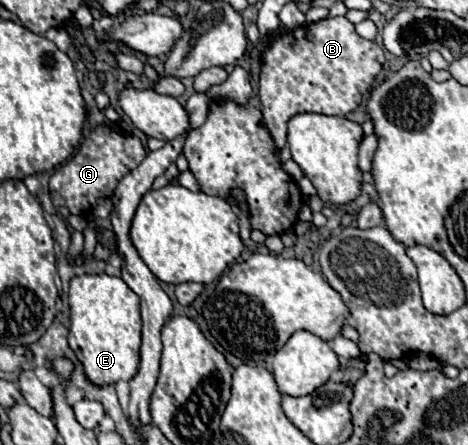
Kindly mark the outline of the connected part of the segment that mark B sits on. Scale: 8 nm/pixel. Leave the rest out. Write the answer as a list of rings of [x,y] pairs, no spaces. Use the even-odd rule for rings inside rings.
[[[344,16],[326,18],[314,24],[304,24],[298,30],[284,34],[282,38],[278,38],[274,44],[266,48],[262,58],[264,60],[262,60],[258,96],[262,102],[264,126],[272,134],[276,148],[282,148],[286,144],[288,120],[296,114],[316,112],[316,114],[326,114],[326,116],[346,116],[348,112],[356,110],[364,94],[372,88],[374,78],[378,76],[384,64],[382,48],[376,42],[358,36],[354,32],[352,22],[348,22]]]

